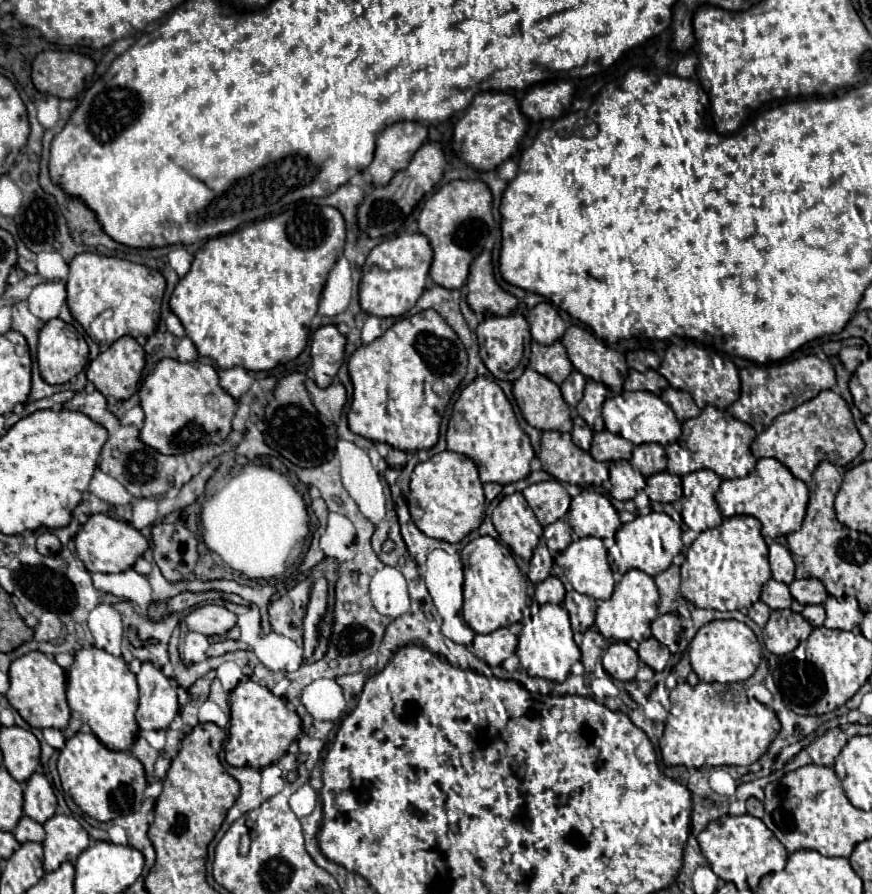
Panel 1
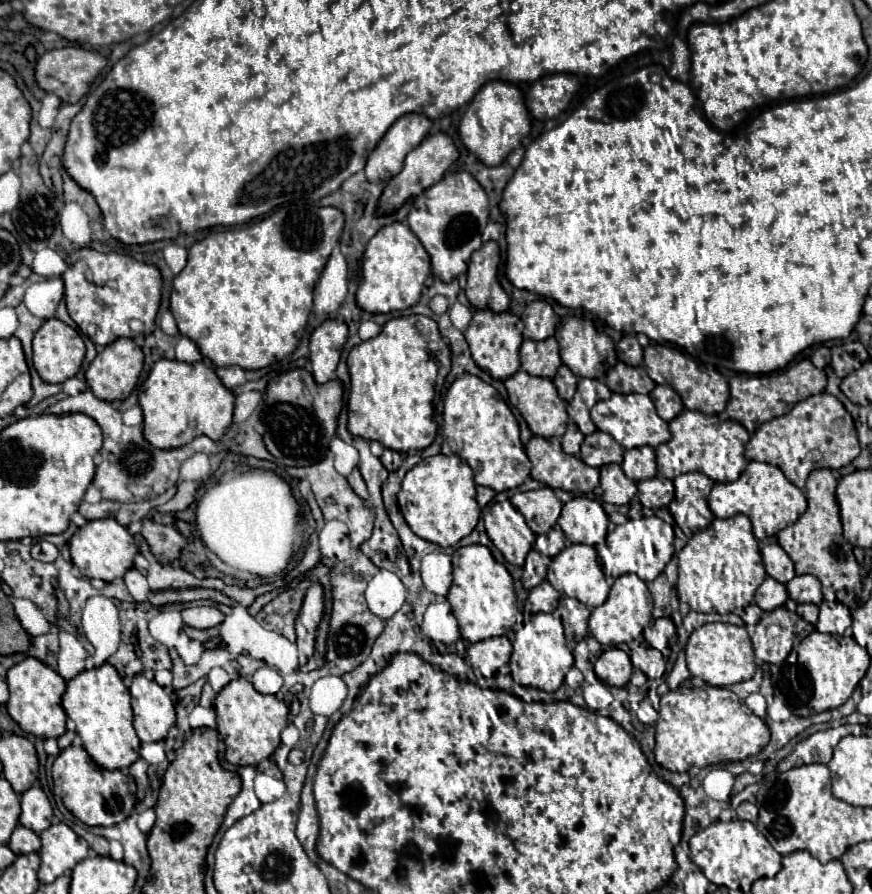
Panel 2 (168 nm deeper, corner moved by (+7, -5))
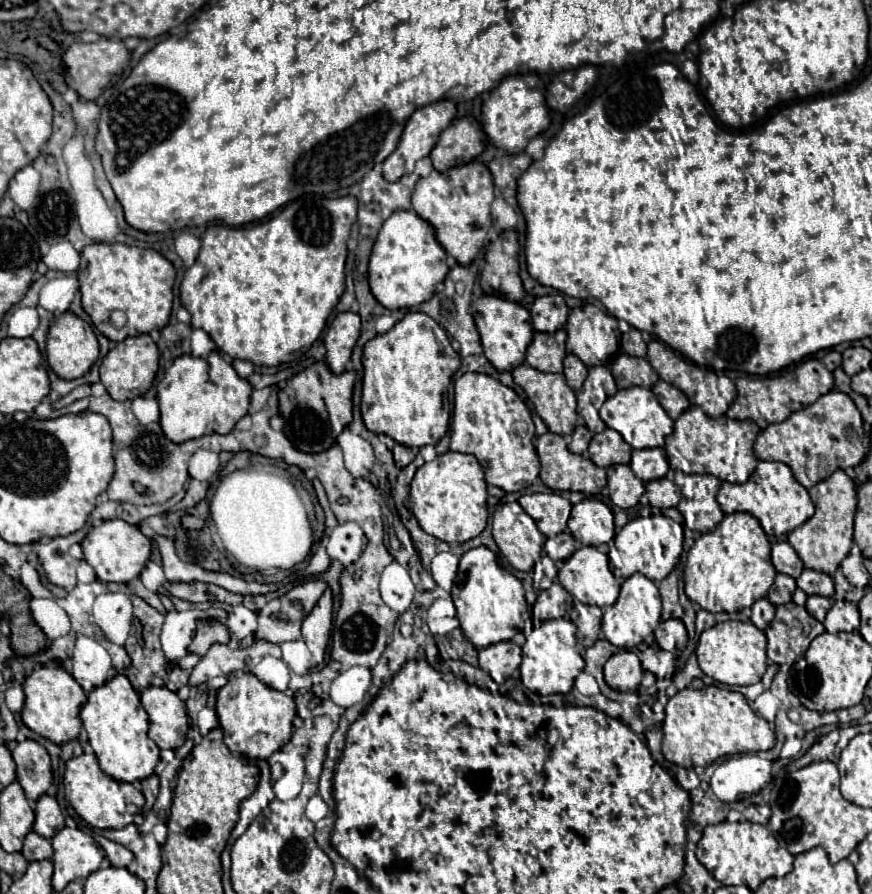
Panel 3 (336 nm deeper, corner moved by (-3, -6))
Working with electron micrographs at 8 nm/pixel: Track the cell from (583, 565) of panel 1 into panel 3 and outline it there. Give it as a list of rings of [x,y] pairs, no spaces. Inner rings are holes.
[[[582,546],[570,558],[566,558],[558,570],[558,582],[566,588],[568,594],[572,594],[582,604],[596,604],[600,608],[610,608],[620,592],[620,582],[610,570],[608,556],[594,546]]]

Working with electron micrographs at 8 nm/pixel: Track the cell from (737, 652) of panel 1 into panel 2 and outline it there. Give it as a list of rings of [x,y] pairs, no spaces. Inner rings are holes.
[[[706,623],[692,631],[686,643],[686,663],[692,677],[700,677],[708,685],[728,687],[754,677],[754,649],[744,627],[728,623]]]

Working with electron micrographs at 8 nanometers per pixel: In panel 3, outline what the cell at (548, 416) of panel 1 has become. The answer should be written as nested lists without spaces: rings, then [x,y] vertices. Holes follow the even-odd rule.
[[[520,364],[512,370],[512,376],[516,380],[516,384],[520,384],[524,388],[524,392],[528,394],[530,402],[534,404],[536,412],[540,414],[540,418],[544,420],[544,424],[548,426],[550,432],[560,434],[560,436],[568,436],[572,434],[574,426],[578,424],[578,414],[576,414],[576,396],[572,392],[572,388],[566,384],[564,374],[546,374],[540,370],[534,370],[532,366]]]

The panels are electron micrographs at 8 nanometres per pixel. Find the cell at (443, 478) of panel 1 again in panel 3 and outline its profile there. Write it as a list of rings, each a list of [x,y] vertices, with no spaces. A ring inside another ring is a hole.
[[[446,452],[434,462],[422,464],[410,484],[410,502],[416,520],[426,534],[448,544],[462,544],[478,536],[488,522],[486,480],[480,462],[472,454]]]

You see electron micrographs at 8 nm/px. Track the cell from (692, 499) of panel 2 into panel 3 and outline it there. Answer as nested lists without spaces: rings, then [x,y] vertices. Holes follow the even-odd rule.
[[[676,470],[674,484],[680,486],[682,498],[678,510],[690,530],[708,532],[724,518],[724,512],[716,502],[716,492],[720,488],[718,478],[710,474],[684,474],[682,470]]]

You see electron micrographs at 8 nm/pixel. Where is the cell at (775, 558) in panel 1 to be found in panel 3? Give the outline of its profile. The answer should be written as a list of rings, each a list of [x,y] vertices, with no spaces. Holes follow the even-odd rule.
[[[776,542],[772,546],[772,564],[778,572],[798,578],[802,574],[802,560],[798,558],[796,550],[788,542]]]

